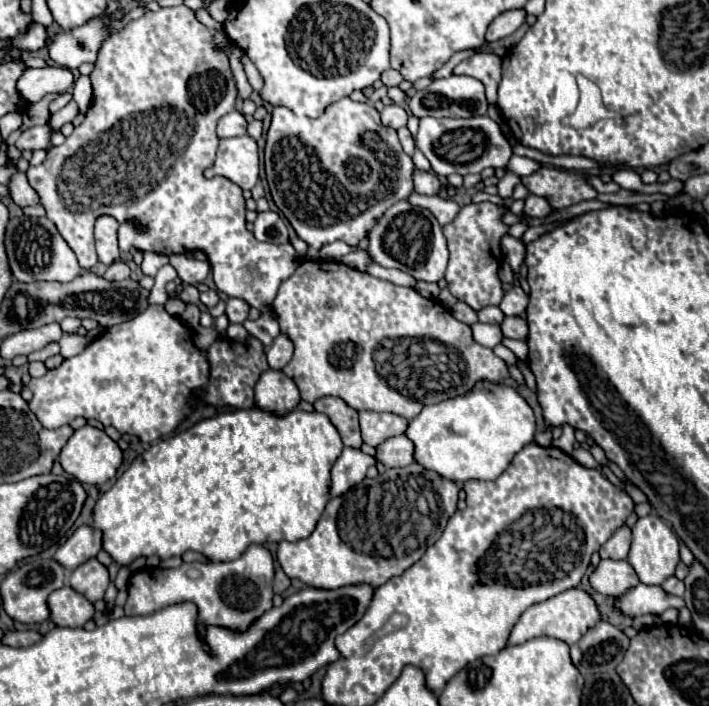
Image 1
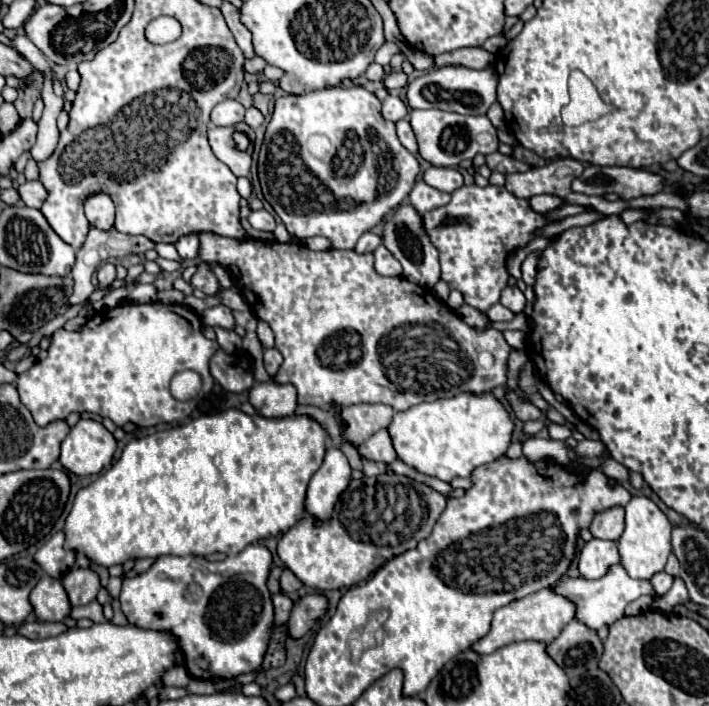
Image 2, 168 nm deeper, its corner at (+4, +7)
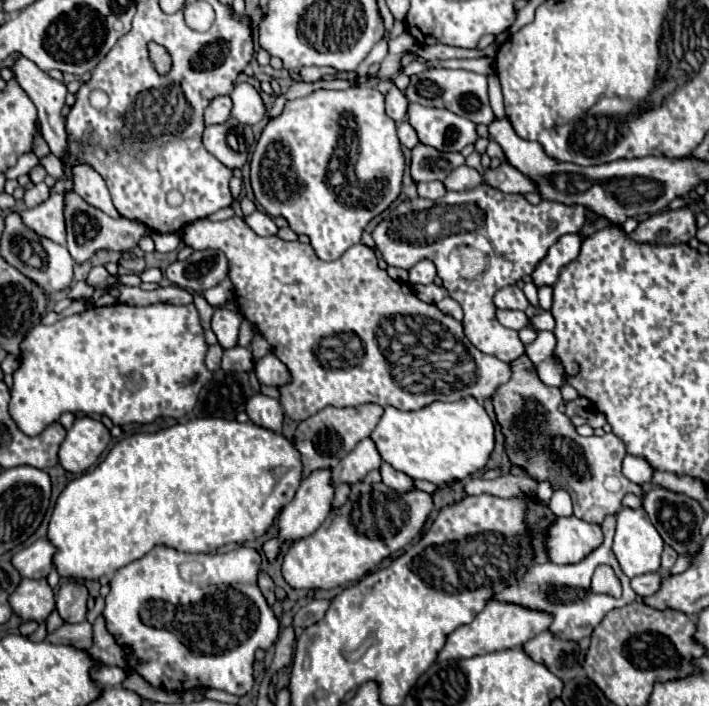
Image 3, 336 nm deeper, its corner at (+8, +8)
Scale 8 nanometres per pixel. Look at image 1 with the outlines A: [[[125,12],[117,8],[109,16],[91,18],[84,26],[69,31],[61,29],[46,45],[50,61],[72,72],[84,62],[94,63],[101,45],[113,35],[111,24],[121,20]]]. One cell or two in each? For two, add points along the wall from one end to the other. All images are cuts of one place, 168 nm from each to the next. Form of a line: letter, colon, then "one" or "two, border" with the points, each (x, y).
A: one

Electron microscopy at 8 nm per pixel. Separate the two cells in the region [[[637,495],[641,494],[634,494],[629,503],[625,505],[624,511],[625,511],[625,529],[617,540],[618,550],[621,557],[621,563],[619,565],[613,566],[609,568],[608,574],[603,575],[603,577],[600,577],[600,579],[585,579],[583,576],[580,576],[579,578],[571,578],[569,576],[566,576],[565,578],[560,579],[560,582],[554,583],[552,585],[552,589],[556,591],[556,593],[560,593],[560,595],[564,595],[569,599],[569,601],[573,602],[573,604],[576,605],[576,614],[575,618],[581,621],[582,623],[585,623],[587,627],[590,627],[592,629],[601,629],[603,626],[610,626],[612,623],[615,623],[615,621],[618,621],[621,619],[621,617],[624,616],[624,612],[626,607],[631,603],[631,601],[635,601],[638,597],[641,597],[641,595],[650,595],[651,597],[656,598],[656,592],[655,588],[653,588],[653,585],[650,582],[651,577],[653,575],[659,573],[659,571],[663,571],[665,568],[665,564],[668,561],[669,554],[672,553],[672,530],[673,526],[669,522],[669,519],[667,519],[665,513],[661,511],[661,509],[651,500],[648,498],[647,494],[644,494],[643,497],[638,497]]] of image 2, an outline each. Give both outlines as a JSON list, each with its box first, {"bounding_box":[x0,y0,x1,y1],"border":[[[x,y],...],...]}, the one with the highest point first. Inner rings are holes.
[{"bounding_box":[617,494,673,580],"border":[[[634,494],[633,497],[631,498],[631,500],[629,501],[629,503],[627,503],[627,505],[625,505],[625,508],[624,508],[624,511],[625,511],[625,529],[624,529],[621,537],[619,537],[619,539],[617,540],[618,550],[619,550],[620,557],[621,557],[620,565],[622,565],[627,570],[627,573],[629,573],[631,578],[650,580],[651,577],[653,577],[653,575],[659,573],[659,571],[664,570],[665,564],[667,563],[668,558],[669,558],[669,554],[672,553],[672,530],[673,530],[673,526],[669,522],[669,519],[667,519],[665,513],[663,511],[661,511],[661,509],[651,499],[648,498],[647,494],[644,494],[643,497],[638,497],[637,495],[641,495],[641,494]]]},{"bounding_box":[552,564,656,630],"border":[[[620,564],[610,567],[608,574],[603,575],[600,579],[585,579],[583,576],[573,579],[566,576],[560,579],[560,582],[554,583],[552,589],[576,605],[576,619],[596,630],[606,625],[610,626],[621,619],[629,603],[641,595],[650,595],[656,598],[655,588],[650,580],[631,578],[627,570]]]}]

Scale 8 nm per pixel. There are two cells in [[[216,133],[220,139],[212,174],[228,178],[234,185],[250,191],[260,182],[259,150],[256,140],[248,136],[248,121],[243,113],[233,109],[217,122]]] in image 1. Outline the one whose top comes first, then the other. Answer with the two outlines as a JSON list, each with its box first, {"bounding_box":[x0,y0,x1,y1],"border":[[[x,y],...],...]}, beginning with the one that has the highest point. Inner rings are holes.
[{"bounding_box":[216,109,248,139],"border":[[[233,109],[217,122],[216,133],[219,139],[248,135],[248,121],[243,113]]]},{"bounding_box":[212,135,260,191],"border":[[[243,135],[220,139],[212,174],[228,178],[250,191],[260,182],[259,152],[256,140]]]}]

